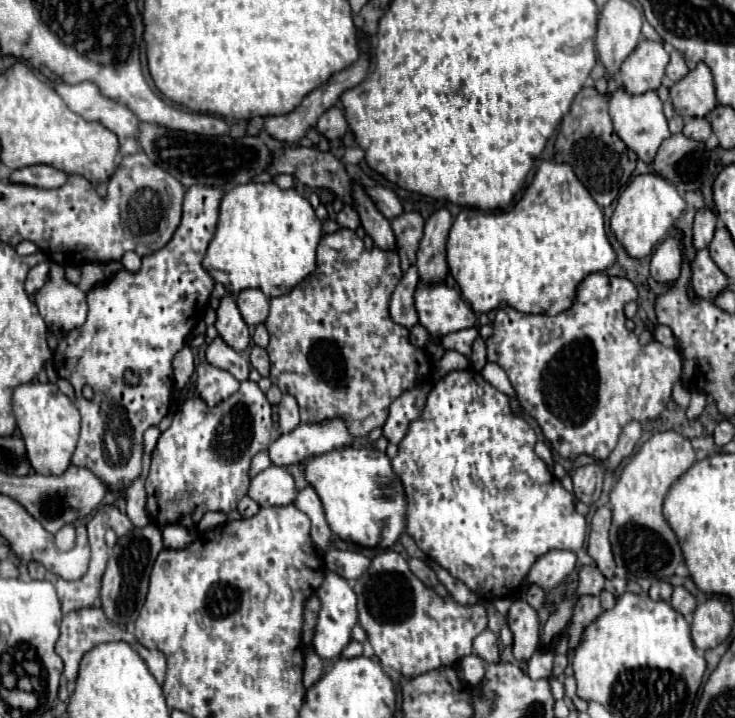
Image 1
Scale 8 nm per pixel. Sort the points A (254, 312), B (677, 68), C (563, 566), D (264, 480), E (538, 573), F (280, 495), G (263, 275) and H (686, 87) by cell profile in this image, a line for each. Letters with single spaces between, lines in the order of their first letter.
A
B
C E
D F
G
H

